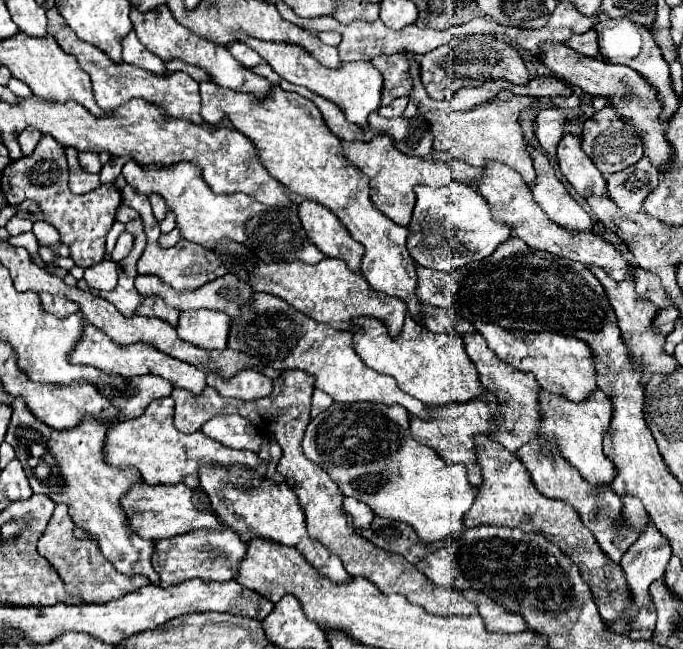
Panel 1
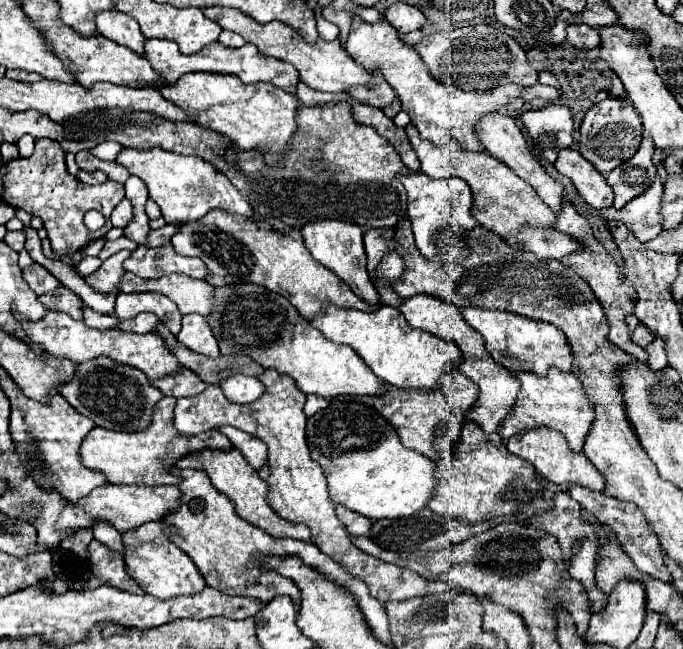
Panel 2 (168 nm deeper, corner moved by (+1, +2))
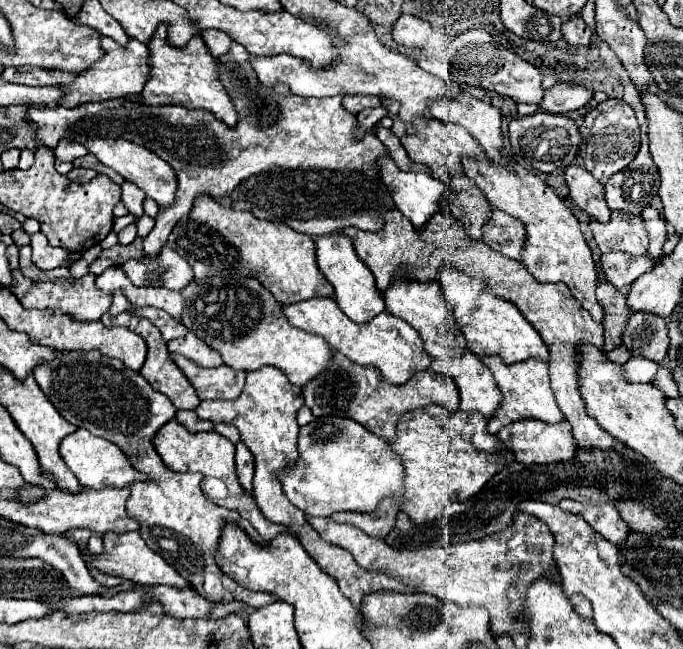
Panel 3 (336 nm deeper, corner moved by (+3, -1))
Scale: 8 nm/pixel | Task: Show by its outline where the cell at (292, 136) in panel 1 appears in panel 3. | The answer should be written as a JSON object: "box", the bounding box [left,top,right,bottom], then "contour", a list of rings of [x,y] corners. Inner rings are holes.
{"box":[140,25,236,127],"contour":[[[158,25],[156,33],[148,41],[150,51],[150,77],[140,93],[140,101],[146,105],[180,105],[186,109],[208,109],[228,127],[236,125],[236,109],[224,93],[218,79],[216,59],[208,53],[200,35],[194,35],[182,49],[168,43],[168,25]]]}

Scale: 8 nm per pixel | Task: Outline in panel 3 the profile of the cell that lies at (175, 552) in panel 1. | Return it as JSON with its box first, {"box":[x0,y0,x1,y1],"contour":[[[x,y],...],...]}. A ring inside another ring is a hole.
{"box":[82,531,188,589],"contour":[[[132,531],[132,533],[122,533],[122,535],[116,535],[116,533],[106,533],[102,537],[102,543],[104,543],[104,553],[96,555],[96,553],[90,553],[90,551],[84,551],[82,555],[90,557],[90,563],[94,569],[106,573],[106,575],[118,575],[118,577],[124,577],[140,587],[154,587],[154,585],[172,585],[172,587],[182,587],[186,589],[188,587],[188,581],[184,581],[166,561],[162,561],[162,557],[158,553],[152,553],[148,549],[148,545],[144,545],[142,537],[138,531]]]}

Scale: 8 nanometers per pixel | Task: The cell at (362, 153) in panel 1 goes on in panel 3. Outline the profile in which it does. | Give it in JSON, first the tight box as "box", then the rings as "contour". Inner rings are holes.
{"box":[30,43,394,257],"contour":[[[232,43],[228,53],[220,55],[218,61],[218,75],[220,81],[230,95],[236,111],[238,111],[238,125],[234,129],[228,129],[212,117],[212,113],[196,109],[188,111],[178,105],[164,105],[164,107],[148,107],[144,103],[132,103],[130,99],[110,99],[100,103],[84,103],[74,109],[30,109],[30,121],[38,127],[36,139],[44,143],[46,147],[56,147],[60,137],[68,141],[86,141],[92,137],[104,137],[104,139],[128,139],[132,143],[138,143],[150,151],[154,151],[158,157],[162,157],[168,165],[172,165],[178,189],[176,199],[168,207],[160,207],[156,215],[154,229],[142,239],[144,243],[144,257],[158,257],[162,245],[166,243],[170,231],[178,223],[182,215],[186,215],[192,209],[192,203],[196,195],[208,193],[212,195],[220,205],[240,209],[240,211],[252,211],[260,219],[268,221],[280,221],[294,231],[322,237],[346,227],[358,227],[362,231],[378,231],[382,229],[382,213],[388,209],[394,209],[392,197],[388,189],[384,189],[376,159],[380,155],[388,155],[388,151],[380,145],[378,137],[368,133],[364,139],[356,141],[356,117],[348,113],[342,107],[342,95],[326,97],[326,99],[304,99],[298,95],[292,95],[288,85],[276,83],[272,87],[264,87],[254,69],[250,67],[248,51]]]}

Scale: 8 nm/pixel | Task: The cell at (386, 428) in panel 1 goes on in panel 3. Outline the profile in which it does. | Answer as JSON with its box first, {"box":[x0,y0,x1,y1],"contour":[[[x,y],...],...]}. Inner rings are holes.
{"box":[276,417,404,517],"contour":[[[320,417],[312,423],[300,427],[298,437],[298,459],[294,465],[288,465],[288,469],[282,469],[276,473],[276,477],[282,483],[284,495],[300,507],[308,515],[328,517],[336,511],[360,511],[360,513],[372,513],[378,509],[378,501],[384,497],[396,497],[402,495],[402,479],[404,479],[404,467],[400,465],[400,459],[394,457],[390,445],[370,433],[368,429],[360,427],[360,423],[344,417]]]}

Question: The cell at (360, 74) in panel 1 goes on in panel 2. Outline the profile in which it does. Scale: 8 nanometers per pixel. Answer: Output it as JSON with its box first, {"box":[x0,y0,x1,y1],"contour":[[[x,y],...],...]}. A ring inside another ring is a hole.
{"box":[204,6,372,92],"contour":[[[220,6],[206,8],[204,14],[216,24],[220,24],[224,30],[232,30],[240,34],[246,42],[252,42],[264,56],[272,56],[272,58],[292,64],[300,74],[300,82],[304,82],[306,86],[314,90],[348,92],[352,86],[370,86],[372,82],[372,72],[360,66],[358,62],[354,62],[352,56],[346,54],[346,50],[342,50],[340,40],[326,42],[320,38],[314,46],[310,46],[304,38],[298,36],[296,30],[290,30],[290,26],[282,26],[282,22],[268,22],[266,26],[262,26],[254,22],[252,18],[246,18],[246,14],[240,14],[240,10],[230,10],[230,8],[220,8]]]}

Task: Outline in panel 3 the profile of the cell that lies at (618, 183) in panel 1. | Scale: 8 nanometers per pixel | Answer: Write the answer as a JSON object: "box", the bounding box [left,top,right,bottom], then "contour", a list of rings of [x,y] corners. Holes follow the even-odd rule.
{"box":[604,133,660,215],"contour":[[[642,133],[642,145],[636,159],[626,169],[612,175],[604,185],[606,205],[612,211],[638,215],[650,205],[650,197],[656,193],[658,183],[660,173],[648,151],[648,137]]]}

